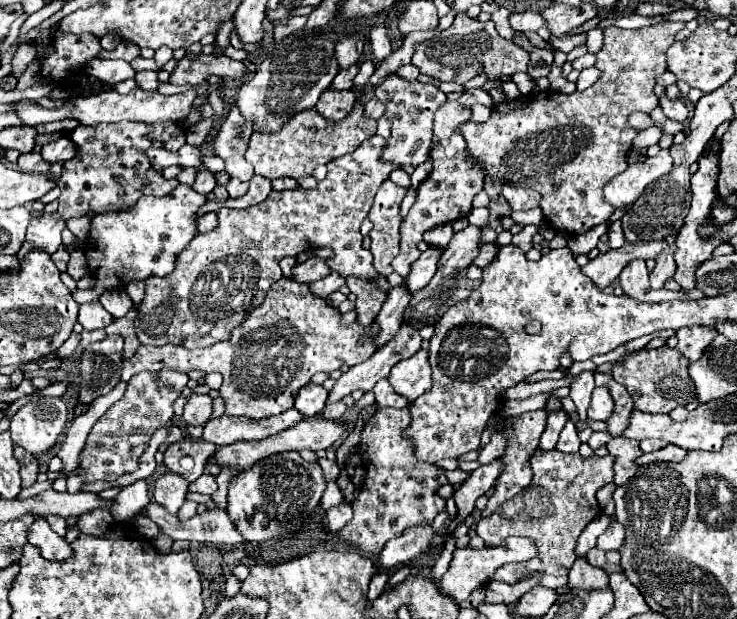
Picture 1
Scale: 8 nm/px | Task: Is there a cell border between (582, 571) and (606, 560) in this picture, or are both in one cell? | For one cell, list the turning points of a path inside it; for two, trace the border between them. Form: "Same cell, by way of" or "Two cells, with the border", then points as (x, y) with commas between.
Two cells, with the border (585, 558), (590, 565), (600, 567), (600, 569), (604, 569), (609, 574)

